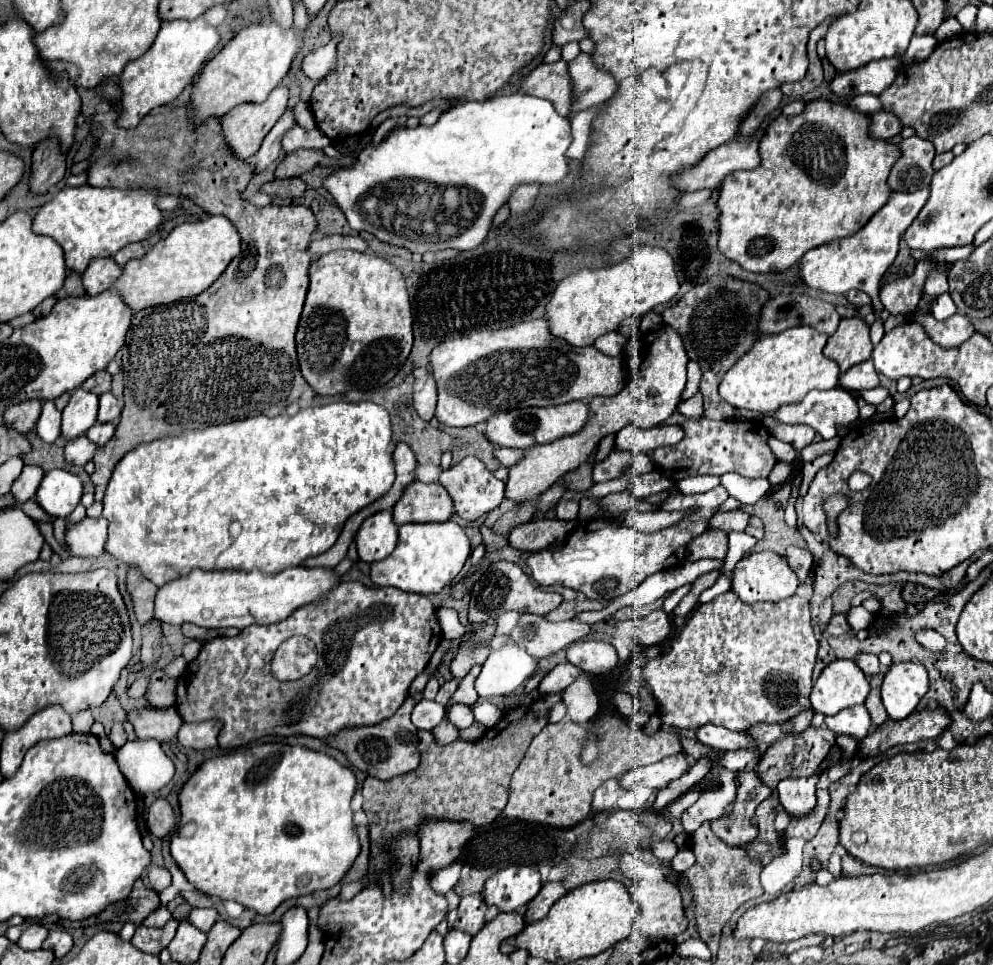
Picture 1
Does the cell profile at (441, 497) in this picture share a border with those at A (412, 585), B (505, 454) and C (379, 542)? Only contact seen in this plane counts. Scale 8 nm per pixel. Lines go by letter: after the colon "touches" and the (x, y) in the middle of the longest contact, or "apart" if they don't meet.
A: touches (424, 523)
B: apart
C: touches (393, 519)

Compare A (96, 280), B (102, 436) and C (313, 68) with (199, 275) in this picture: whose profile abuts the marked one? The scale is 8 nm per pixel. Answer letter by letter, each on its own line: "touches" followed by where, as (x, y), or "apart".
A: touches (117, 277)
B: apart
C: apart

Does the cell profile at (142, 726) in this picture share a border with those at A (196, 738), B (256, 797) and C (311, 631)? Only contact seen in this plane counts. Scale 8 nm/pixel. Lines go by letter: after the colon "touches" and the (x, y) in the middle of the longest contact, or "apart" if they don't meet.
A: touches (178, 731)
B: apart
C: touches (178, 714)

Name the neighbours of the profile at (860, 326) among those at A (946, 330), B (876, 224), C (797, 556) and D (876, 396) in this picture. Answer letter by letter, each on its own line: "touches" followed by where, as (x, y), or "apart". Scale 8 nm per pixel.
A: apart
B: touches (869, 335)
C: apart
D: apart

